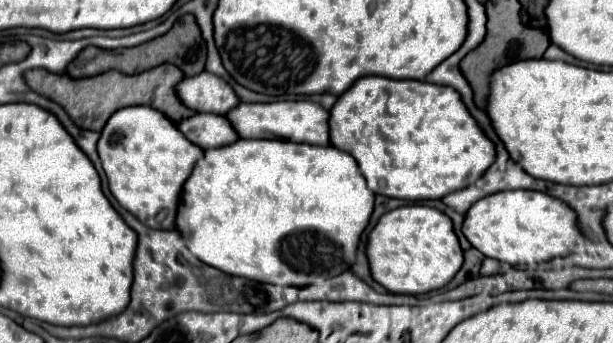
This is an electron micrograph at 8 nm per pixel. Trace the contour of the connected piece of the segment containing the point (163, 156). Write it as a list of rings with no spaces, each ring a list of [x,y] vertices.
[[[124,107],[108,119],[98,139],[98,155],[116,201],[152,229],[174,229],[178,195],[202,149],[188,143],[176,125],[152,107]]]

